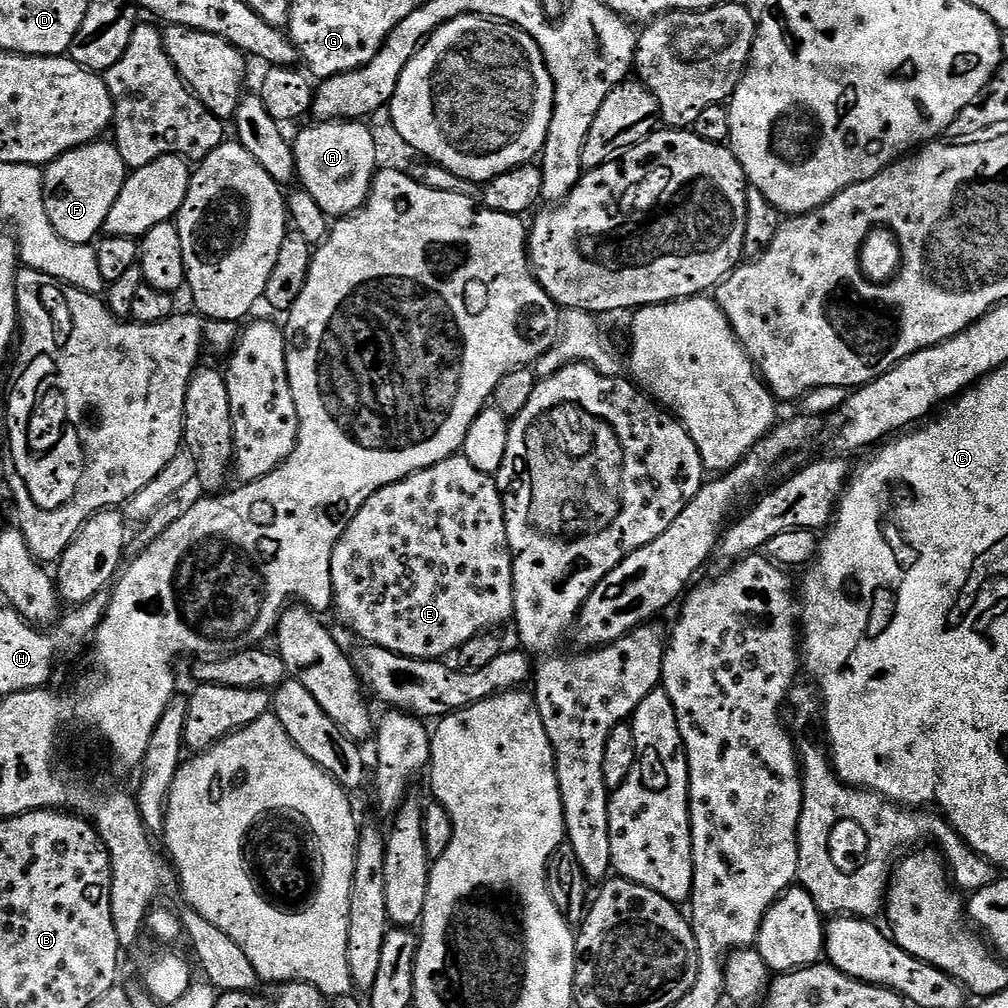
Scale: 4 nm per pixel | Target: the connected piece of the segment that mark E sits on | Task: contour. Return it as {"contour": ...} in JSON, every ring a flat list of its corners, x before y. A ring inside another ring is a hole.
{"contour":[[462,454,451,456,448,460,438,462,434,466,430,466,426,470,416,472,412,476,408,476,404,480,398,481,396,484,386,486,382,490,378,490,364,503,358,510,358,514,350,522,350,526,346,526,346,530,342,534,342,538,334,546,332,551,332,599,334,601,334,613,353,632,356,636,361,636,359,639,366,644,374,646,382,646,386,650,390,650,399,656,409,656,415,660,444,660,451,657,456,649,462,647,466,642,470,642,470,638,487,633,489,630,500,630,504,623,513,619,512,611,514,610,514,578,512,577,512,551,508,545,506,538,506,518,504,517,504,498,500,495,500,491,496,489,495,479,489,473,480,470,474,470,474,466,470,466,470,462]]}

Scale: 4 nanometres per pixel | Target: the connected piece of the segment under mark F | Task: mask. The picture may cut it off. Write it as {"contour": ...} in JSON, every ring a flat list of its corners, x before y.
{"contour":[[104,143,83,144,43,169,46,214,50,214,54,230,66,238,66,242,92,244,104,232,106,214,110,214,110,206,118,202,118,194,122,194,122,186,130,175,115,143]]}

